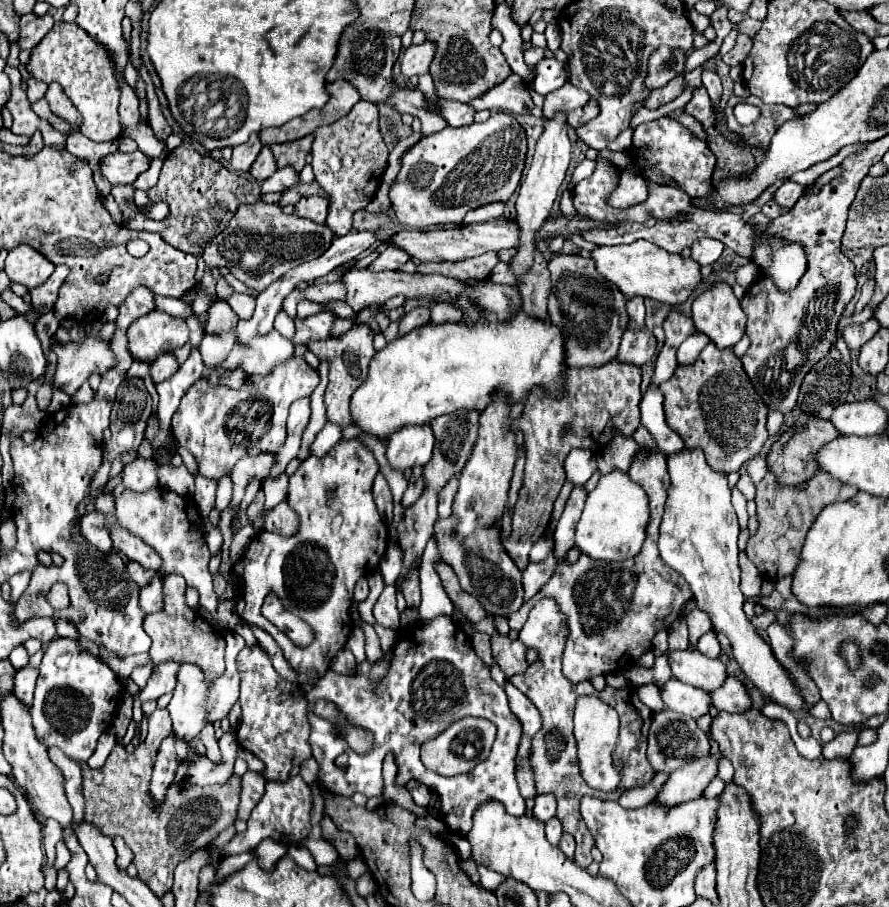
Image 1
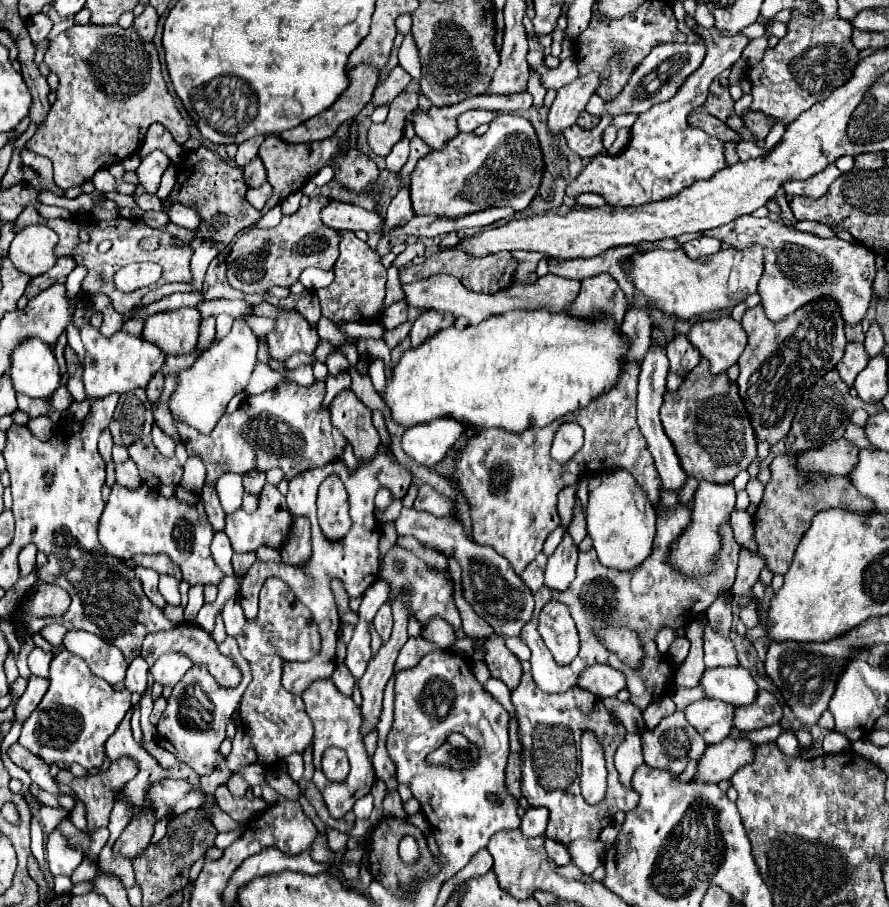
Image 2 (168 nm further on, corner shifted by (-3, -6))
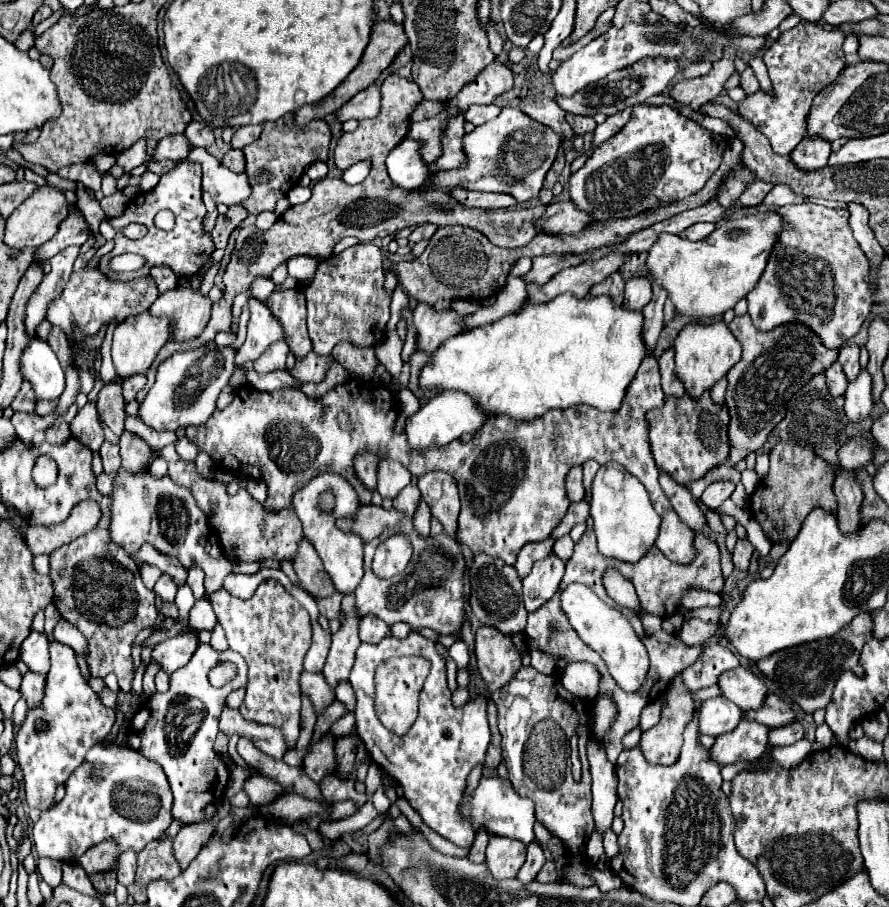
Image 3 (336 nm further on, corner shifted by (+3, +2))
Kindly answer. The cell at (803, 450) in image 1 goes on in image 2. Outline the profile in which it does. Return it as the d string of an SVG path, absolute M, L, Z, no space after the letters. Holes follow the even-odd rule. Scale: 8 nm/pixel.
M846 438L824 442L820 448L804 450L796 458L796 466L800 472L816 472L822 476L846 476L854 466L858 456L858 446L848 442Z

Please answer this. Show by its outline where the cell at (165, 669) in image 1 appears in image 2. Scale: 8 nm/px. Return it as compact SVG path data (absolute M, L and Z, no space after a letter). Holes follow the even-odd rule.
M166 654L166 656L160 656L158 662L154 662L154 666L150 668L150 674L152 674L154 682L174 688L190 666L192 666L192 662L186 656Z

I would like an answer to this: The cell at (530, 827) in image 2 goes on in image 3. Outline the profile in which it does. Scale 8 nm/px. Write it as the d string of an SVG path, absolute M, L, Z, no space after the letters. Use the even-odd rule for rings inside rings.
M482 776L472 794L464 792L464 796L460 800L460 810L458 812L460 812L460 816L464 820L470 822L474 832L478 832L480 828L486 828L486 832L492 834L492 836L516 838L516 840L520 840L524 844L530 844L534 840L532 826L536 822L536 816L534 816L532 800L520 796L510 786L510 780L502 780L500 776L494 776L494 778L484 778Z

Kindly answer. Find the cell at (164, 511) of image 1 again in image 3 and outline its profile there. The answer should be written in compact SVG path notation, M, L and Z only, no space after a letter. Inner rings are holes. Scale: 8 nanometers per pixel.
M122 468L114 480L112 500L114 506L110 534L114 544L122 546L130 556L134 556L142 544L152 544L158 552L176 556L186 568L190 568L192 564L200 566L206 574L206 594L222 588L222 580L232 572L232 564L230 560L226 560L226 556L212 558L210 554L206 554L202 540L210 534L208 518L204 516L204 512L200 512L188 488L174 484L168 476L154 478L150 472L130 474Z

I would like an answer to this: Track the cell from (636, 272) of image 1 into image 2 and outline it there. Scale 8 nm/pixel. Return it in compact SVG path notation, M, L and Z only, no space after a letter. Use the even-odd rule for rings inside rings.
M754 246L750 250L734 250L724 248L706 260L690 260L682 248L678 250L652 250L638 252L620 262L624 274L634 284L638 292L642 292L648 304L656 306L666 316L676 318L692 318L702 316L712 310L732 308L752 292L756 292L756 284L762 276L762 248Z

